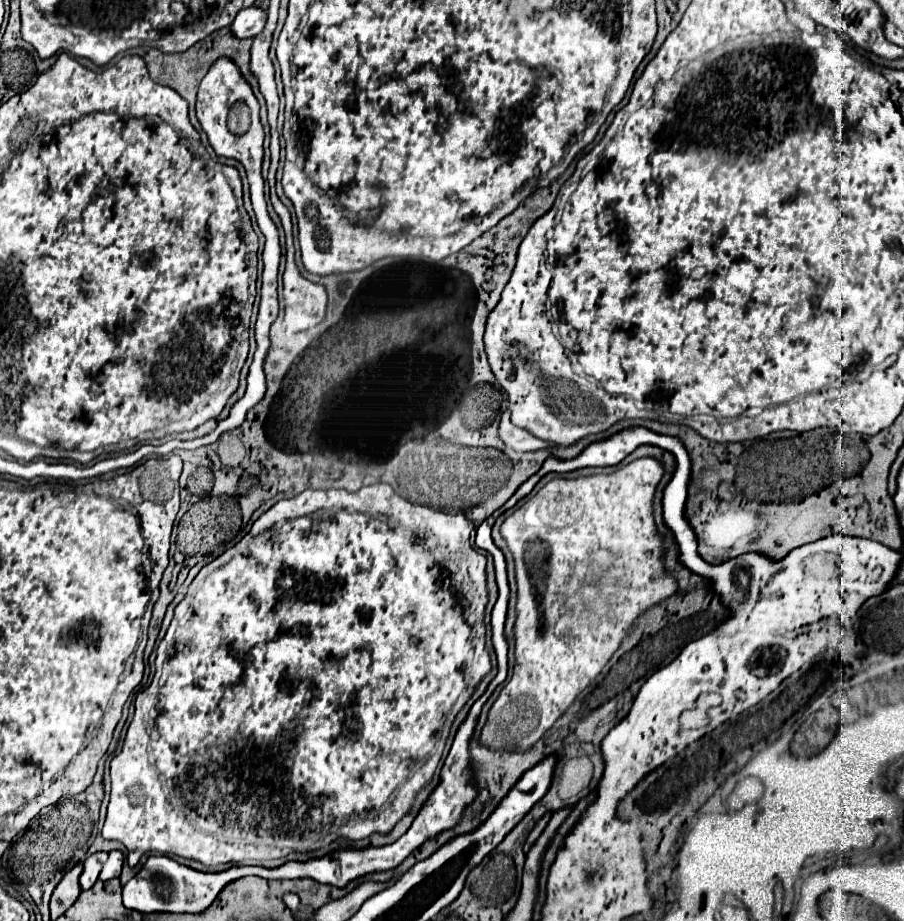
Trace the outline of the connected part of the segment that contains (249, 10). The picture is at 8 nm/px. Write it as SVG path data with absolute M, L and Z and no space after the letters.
M252 5L252 7L244 7L244 11L240 11L234 19L234 23L230 25L232 27L232 33L240 39L244 37L256 37L262 29L264 29L264 23L266 23L268 15L262 7L258 5Z

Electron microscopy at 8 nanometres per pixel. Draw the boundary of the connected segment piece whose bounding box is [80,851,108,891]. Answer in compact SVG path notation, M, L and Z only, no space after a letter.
M92 853L90 857L86 857L84 859L84 871L82 871L82 875L80 875L80 887L86 891L86 889L90 889L94 883L96 883L96 879L98 879L98 873L100 873L100 869L102 869L102 863L106 861L106 857L108 857L108 853Z

